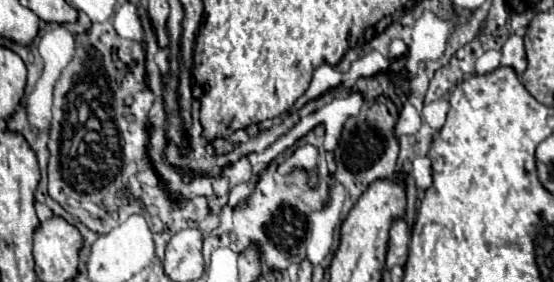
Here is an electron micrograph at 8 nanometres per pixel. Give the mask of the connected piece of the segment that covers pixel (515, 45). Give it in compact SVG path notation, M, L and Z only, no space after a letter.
M511 36L503 50L501 50L501 66L513 68L517 76L523 76L525 68L527 68L527 60L525 60L525 50L523 50L523 38L521 36Z

